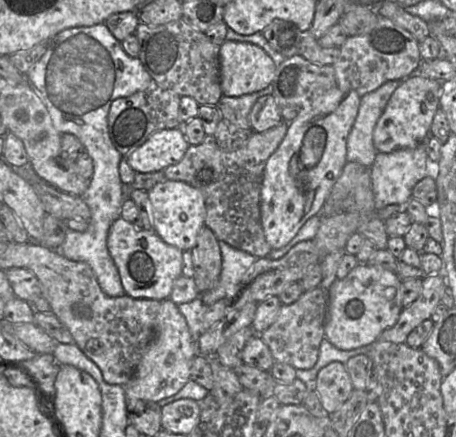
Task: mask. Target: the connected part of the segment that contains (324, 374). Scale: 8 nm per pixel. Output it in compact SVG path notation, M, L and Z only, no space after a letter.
M331 362L317 374L313 389L328 414L338 410L354 390L350 376L341 362Z

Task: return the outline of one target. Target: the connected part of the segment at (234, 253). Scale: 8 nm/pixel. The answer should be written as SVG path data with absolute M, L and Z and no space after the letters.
M219 241L219 246L222 255L219 281L214 288L201 294L203 304L209 305L224 298L257 260L257 257L231 247L223 241Z

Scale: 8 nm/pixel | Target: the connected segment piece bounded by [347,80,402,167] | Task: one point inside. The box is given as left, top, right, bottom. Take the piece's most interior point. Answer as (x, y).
(360, 147)

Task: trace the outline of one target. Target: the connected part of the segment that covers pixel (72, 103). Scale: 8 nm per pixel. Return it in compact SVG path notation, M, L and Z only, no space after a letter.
M104 23L89 27L68 28L58 33L48 41L45 53L26 73L26 76L28 82L37 91L46 106L53 127L61 134L67 133L76 136L93 161L93 174L89 179L89 186L80 196L91 210L89 227L83 232L67 228L65 239L56 251L69 260L88 264L92 268L102 291L107 296L120 297L126 295L118 269L108 251L107 238L112 223L121 218L121 206L128 196L128 191L134 189L129 189L129 186L121 181L119 165L124 156L115 148L109 135L108 113L114 100L147 89L153 79L138 57L133 58L126 54L121 42L112 35Z

